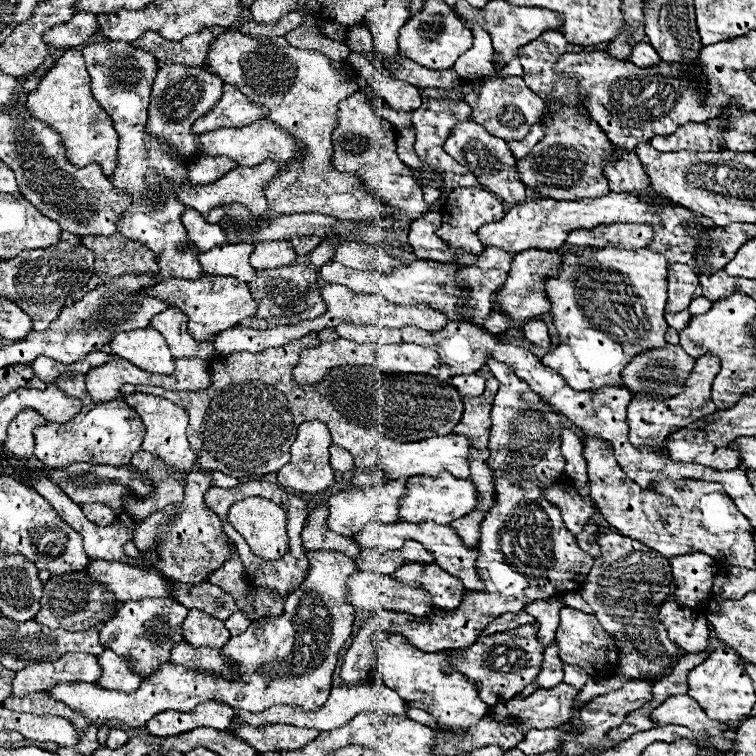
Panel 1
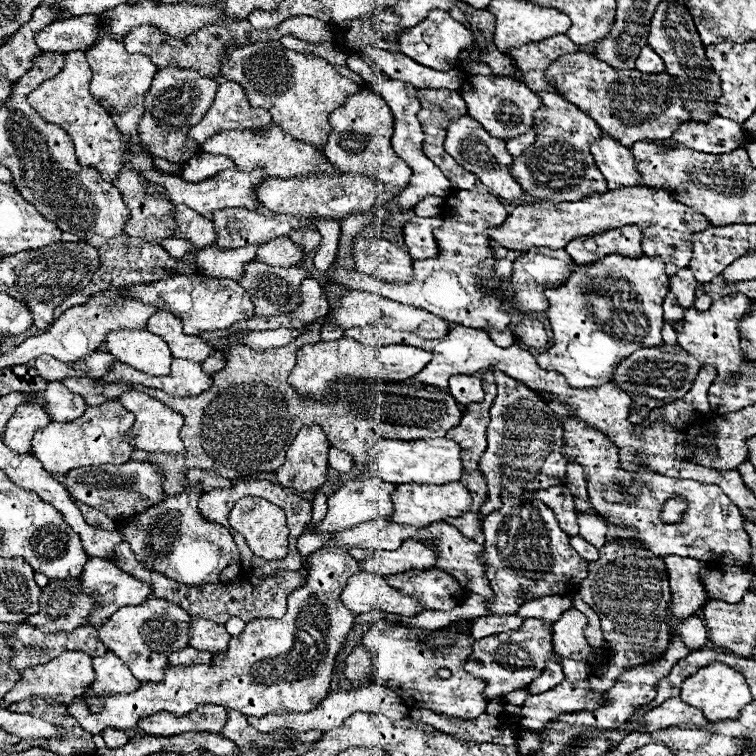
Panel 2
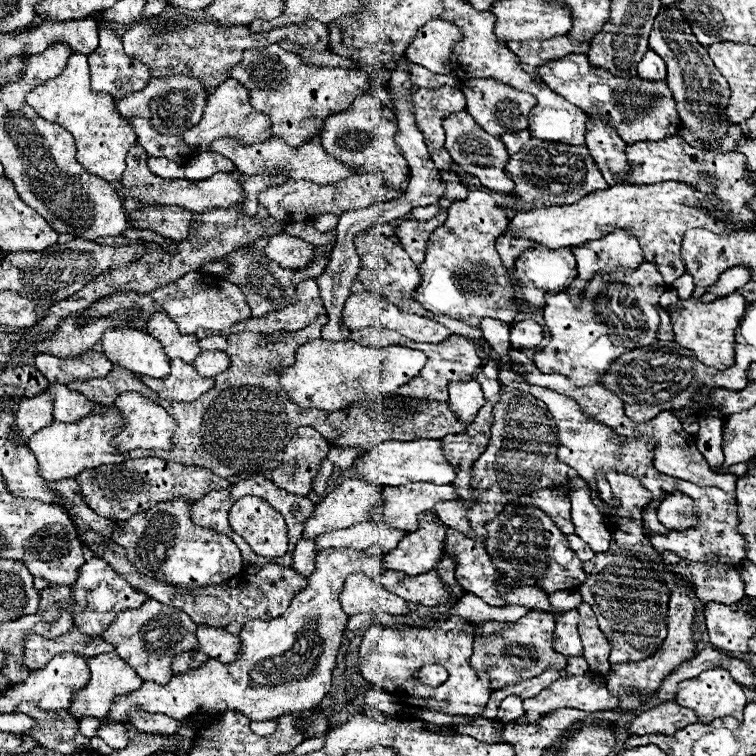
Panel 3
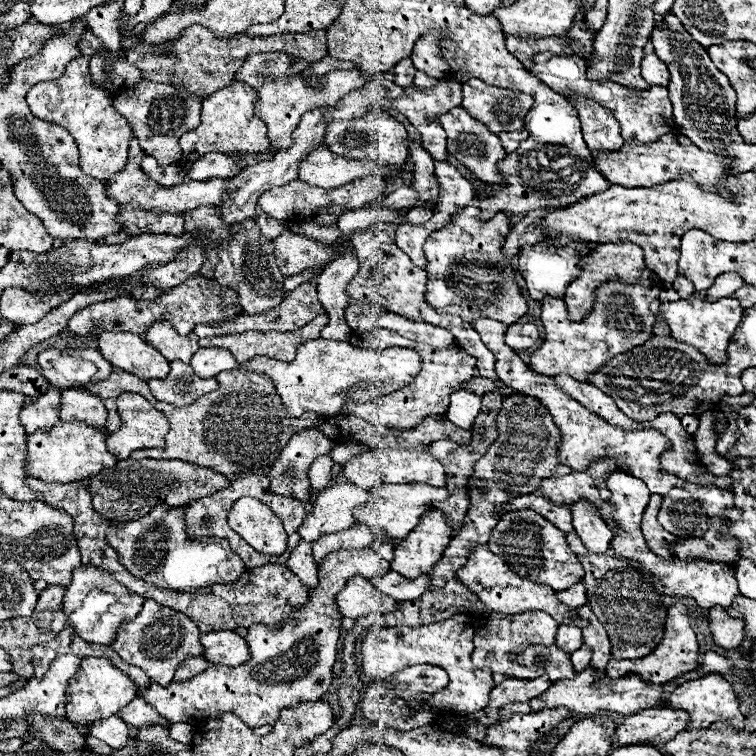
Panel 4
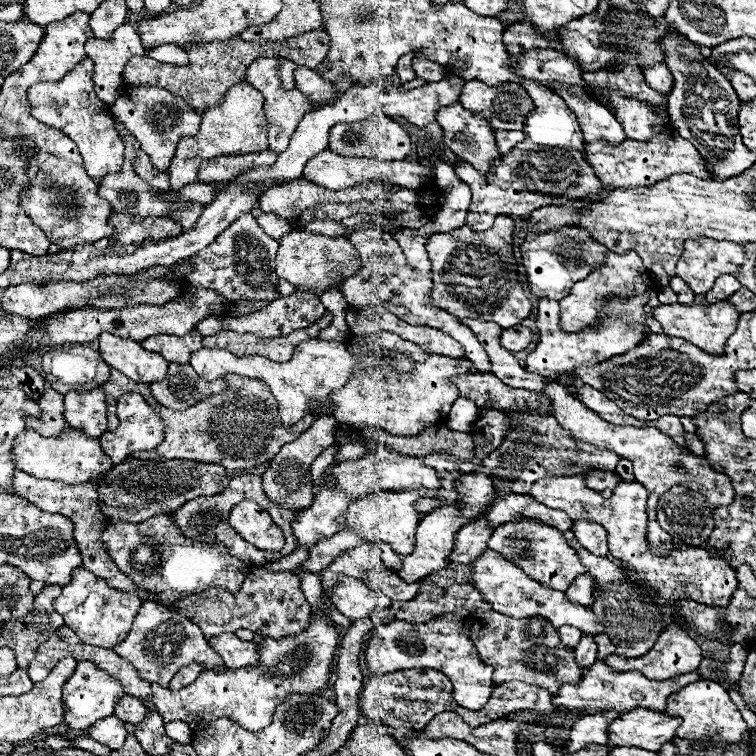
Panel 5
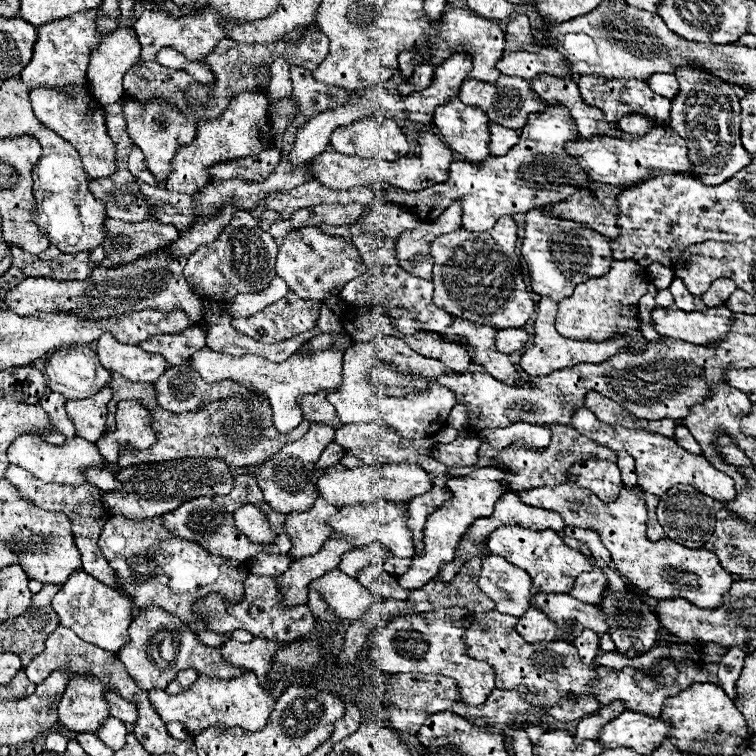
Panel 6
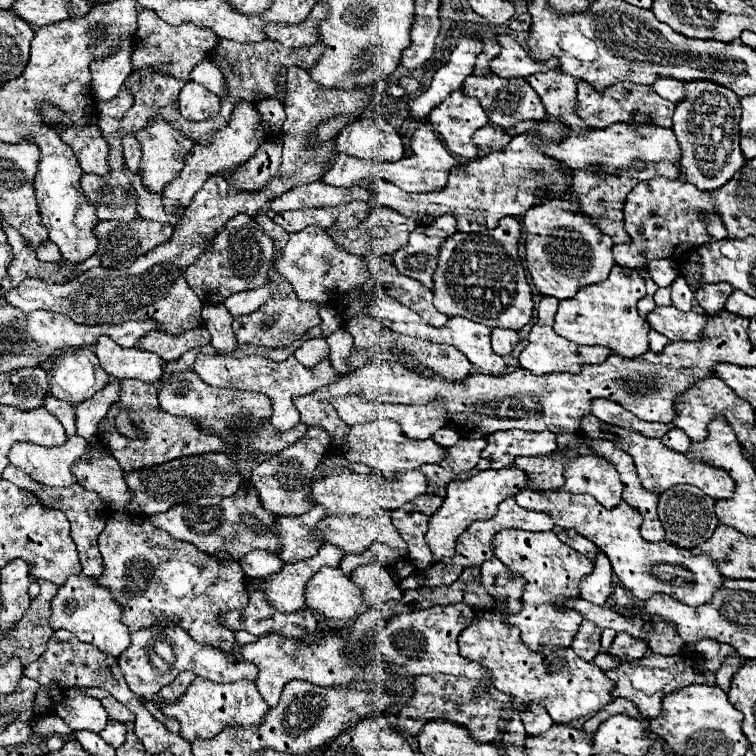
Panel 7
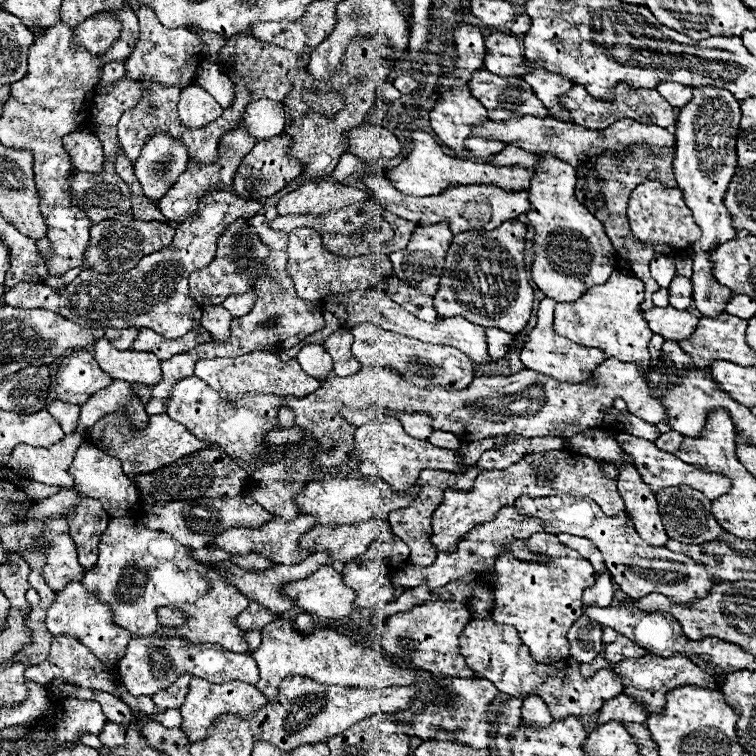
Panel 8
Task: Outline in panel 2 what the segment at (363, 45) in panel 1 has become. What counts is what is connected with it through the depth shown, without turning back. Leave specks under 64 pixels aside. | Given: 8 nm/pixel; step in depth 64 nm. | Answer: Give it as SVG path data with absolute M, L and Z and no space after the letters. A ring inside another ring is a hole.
M366 46L363 49L381 70L391 79L408 82L416 88L448 88L458 90L460 88L460 72L448 70L448 72L436 72L428 70L426 66L420 66L418 62L412 62L404 54L392 54L386 50L380 50L376 46Z

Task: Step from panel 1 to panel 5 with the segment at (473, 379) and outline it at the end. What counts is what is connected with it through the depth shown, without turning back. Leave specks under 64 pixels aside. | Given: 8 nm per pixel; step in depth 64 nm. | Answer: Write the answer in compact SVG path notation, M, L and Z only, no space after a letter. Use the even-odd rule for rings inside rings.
M458 396L456 402L452 404L448 416L446 416L446 424L452 430L460 430L460 432L470 432L474 420L478 418L478 408L470 398Z

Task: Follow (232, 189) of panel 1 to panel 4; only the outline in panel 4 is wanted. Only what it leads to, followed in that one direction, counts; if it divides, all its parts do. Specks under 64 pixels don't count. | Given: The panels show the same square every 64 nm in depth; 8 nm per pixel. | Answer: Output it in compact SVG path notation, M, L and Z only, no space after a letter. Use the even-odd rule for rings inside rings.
M136 138L130 142L130 150L128 150L128 162L124 172L114 174L106 186L108 186L108 196L116 198L118 204L128 204L130 208L142 208L142 210L168 210L168 212L188 212L194 210L198 206L220 206L222 204L222 196L226 192L226 178L212 178L206 182L196 182L196 180L188 180L176 186L160 186L158 182L154 182L148 174L142 172L140 164L142 164L144 152L140 148L140 144L136 142Z

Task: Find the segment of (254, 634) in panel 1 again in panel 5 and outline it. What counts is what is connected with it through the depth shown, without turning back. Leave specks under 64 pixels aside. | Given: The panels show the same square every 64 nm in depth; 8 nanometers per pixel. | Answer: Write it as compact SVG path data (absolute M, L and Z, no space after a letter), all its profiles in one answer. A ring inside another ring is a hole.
M366 542L356 550L347 550L336 556L328 570L322 572L322 594L332 590L336 584L336 574L346 574L354 578L364 578L368 570L384 570L384 560L380 558L378 546ZM322 612L310 614L310 624L296 636L284 638L254 638L256 650L260 656L258 666L246 668L226 668L226 670L204 670L196 682L184 686L176 692L152 684L150 700L164 718L164 722L186 722L194 732L202 730L208 722L228 716L250 732L264 730L272 724L276 706L286 702L290 694L308 694L314 696L320 690L328 688L330 666L334 660L334 650L338 642L338 630L334 622Z

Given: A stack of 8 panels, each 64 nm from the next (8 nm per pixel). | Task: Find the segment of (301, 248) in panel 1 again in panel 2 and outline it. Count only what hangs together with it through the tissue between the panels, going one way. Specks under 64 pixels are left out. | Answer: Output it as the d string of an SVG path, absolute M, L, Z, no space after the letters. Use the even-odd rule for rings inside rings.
M298 230L296 234L290 234L290 240L294 244L298 244L302 248L302 252L308 254L308 252L312 252L312 250L318 248L322 236L318 232L314 232L314 230Z

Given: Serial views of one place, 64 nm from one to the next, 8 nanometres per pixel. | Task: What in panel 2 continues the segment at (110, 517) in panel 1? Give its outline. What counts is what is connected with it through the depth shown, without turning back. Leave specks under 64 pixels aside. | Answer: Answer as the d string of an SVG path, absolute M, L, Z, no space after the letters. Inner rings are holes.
M76 502L76 506L78 506L78 510L84 514L84 518L86 518L86 522L88 522L90 526L104 528L104 530L114 530L116 522L114 522L112 518L108 518L102 510L96 510L96 508L86 506L86 504L80 504L80 502Z

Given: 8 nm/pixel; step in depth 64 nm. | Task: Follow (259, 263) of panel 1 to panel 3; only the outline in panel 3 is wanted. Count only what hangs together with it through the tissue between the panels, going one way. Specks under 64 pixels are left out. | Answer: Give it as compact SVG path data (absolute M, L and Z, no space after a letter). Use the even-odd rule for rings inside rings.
M278 234L276 238L270 238L266 248L262 250L266 258L278 262L282 268L304 268L314 260L314 246L308 246L306 242L300 242L298 238L292 238L290 234Z

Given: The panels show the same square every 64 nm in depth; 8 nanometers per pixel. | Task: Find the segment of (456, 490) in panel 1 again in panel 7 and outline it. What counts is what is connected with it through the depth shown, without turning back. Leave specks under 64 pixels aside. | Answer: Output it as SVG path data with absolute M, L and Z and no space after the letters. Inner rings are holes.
M378 510L372 518L358 516L330 516L320 520L320 532L326 544L340 546L346 554L360 554L372 546L372 542L386 542L400 554L408 552L408 544L402 540L398 528L392 524L392 510Z

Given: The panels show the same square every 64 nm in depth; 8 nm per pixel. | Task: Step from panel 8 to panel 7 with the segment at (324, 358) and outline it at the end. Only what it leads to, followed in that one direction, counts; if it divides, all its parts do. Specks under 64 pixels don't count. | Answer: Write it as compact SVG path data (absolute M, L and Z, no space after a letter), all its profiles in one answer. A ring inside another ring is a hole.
M314 338L304 342L296 352L294 352L298 362L304 362L304 366L314 366L320 362L320 358L328 356L328 342L326 338Z

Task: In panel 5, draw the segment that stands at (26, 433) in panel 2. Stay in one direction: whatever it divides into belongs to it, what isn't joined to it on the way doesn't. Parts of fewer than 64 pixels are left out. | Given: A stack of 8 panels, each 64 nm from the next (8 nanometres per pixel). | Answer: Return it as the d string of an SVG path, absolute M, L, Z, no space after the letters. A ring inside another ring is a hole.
M48 388L42 394L42 398L38 400L42 414L40 416L26 416L24 418L26 428L28 430L36 430L36 432L40 432L44 436L52 436L52 434L58 434L58 432L66 430L68 424L66 424L66 420L62 416L62 412L64 412L62 398L64 396L60 392Z

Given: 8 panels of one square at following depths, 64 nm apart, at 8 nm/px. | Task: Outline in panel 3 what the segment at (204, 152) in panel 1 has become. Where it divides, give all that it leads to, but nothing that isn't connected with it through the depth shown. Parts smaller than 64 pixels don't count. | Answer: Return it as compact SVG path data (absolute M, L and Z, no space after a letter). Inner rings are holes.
M272 136L266 142L256 142L256 144L246 146L234 138L218 138L216 142L212 142L210 152L230 158L236 164L236 170L246 176L278 176L278 174L282 174L286 180L304 178L304 180L310 180L316 184L332 184L332 182L340 182L342 178L348 178L350 174L354 174L352 168L348 168L346 164L328 156L320 142L288 146L284 142L284 138Z

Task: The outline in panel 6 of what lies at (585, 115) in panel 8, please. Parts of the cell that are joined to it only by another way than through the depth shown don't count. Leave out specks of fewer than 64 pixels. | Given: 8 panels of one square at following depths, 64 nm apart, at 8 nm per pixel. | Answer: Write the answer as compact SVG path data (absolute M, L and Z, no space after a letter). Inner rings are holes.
M580 76L578 86L580 86L582 98L590 106L600 106L600 110L604 110L604 114L610 122L612 120L616 122L616 118L622 118L624 114L628 114L628 110L634 110L634 108L644 110L644 114L648 114L648 118L656 118L658 122L664 122L664 124L670 122L670 100L654 94L644 80L638 80L638 78L608 80L608 78L596 78L596 76Z

